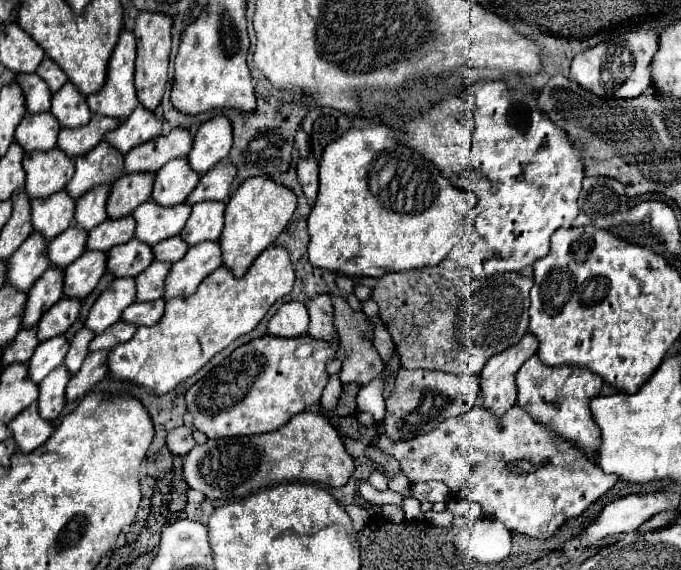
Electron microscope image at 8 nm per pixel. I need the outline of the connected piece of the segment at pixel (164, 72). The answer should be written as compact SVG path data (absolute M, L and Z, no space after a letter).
M140 11L136 17L136 43L138 43L138 55L136 55L136 97L146 109L156 109L160 105L160 99L164 95L164 85L168 81L168 55L170 55L170 29L172 29L172 17L164 13L150 13Z

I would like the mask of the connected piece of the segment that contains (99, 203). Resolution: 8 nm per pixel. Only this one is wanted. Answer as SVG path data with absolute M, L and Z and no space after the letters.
M104 185L104 187L94 187L92 191L86 191L78 203L76 203L76 215L74 215L74 223L80 225L82 229L90 231L96 225L100 225L108 213L106 213L106 201L108 201L108 193L110 193L112 185Z

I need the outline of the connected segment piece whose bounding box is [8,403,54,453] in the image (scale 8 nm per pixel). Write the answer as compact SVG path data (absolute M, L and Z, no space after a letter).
M32 403L22 413L18 413L8 427L12 429L12 435L16 439L16 445L22 453L30 453L36 447L40 447L50 435L52 435L52 423L40 417L38 403Z

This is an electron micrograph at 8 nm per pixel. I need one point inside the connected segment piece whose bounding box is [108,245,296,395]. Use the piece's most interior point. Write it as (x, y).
(193, 329)

